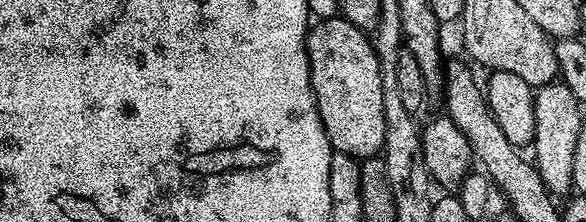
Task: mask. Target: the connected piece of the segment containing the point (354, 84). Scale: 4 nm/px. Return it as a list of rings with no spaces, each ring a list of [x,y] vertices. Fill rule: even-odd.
[[[343,16],[322,18],[310,29],[305,39],[305,51],[309,57],[309,75],[317,101],[317,111],[327,132],[327,140],[334,151],[358,160],[380,155],[385,145],[383,80],[379,72],[379,56],[375,52],[370,35],[355,28],[355,24],[351,24]]]

